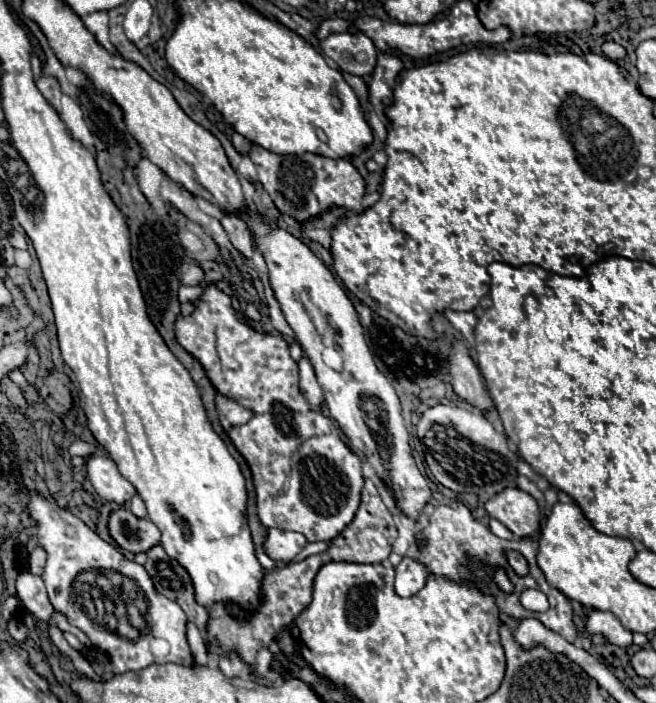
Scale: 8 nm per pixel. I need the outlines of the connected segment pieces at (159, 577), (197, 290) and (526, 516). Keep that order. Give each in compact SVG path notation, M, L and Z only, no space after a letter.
M154 545L146 551L144 569L148 571L158 593L176 601L186 613L188 621L192 621L200 629L200 633L206 633L208 611L194 601L194 589L186 569L182 569L178 561L168 557L160 545Z
M194 285L194 287L180 287L180 291L178 291L178 301L180 301L180 303L194 301L202 291L204 291L204 287L202 287L202 285Z
M506 487L484 503L486 513L492 519L504 523L516 537L534 535L540 527L538 503L532 495L518 487Z

